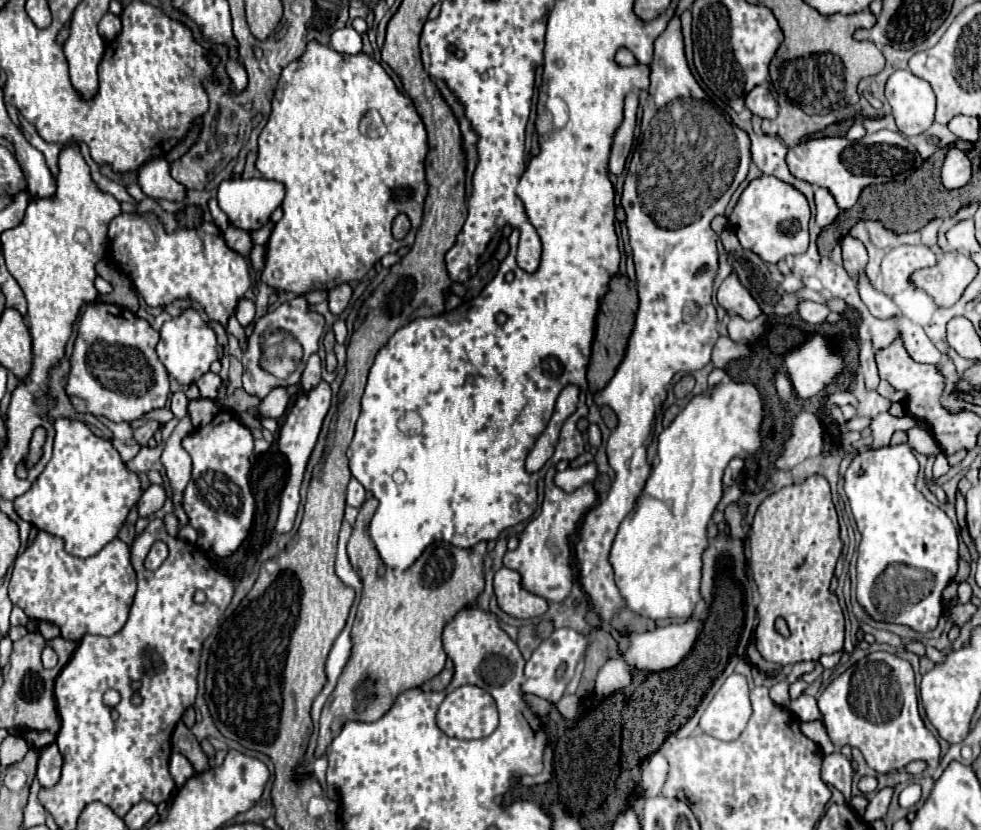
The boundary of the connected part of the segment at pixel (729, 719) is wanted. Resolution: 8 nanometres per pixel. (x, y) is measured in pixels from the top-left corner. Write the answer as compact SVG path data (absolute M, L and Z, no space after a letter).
M733 673L727 677L723 687L717 691L705 713L701 715L699 727L721 741L737 739L751 717L749 685L745 675Z

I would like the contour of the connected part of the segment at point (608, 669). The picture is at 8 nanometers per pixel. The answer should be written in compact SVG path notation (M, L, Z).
M627 663L605 665L597 675L595 693L597 693L597 697L607 697L615 691L621 691L629 683L631 683L631 669L627 667Z

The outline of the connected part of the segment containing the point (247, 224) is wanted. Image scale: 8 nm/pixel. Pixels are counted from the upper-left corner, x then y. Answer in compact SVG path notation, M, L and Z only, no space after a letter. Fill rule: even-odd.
M229 179L219 185L219 193L217 193L217 201L221 209L229 215L231 225L243 231L255 231L263 227L269 221L271 213L281 205L283 197L285 197L285 187L269 179Z

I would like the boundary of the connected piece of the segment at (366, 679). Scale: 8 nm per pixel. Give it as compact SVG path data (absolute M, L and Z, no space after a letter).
M373 497L365 499L347 545L349 561L353 571L361 577L363 593L353 623L353 655L343 669L343 675L339 677L337 689L323 707L315 757L325 755L335 735L339 735L343 729L343 723L381 719L401 691L415 689L441 673L447 659L441 645L443 627L463 605L473 603L485 585L485 541L479 543L479 547L473 551L435 543L427 547L407 571L385 577L385 567L367 531L375 507L377 501Z

